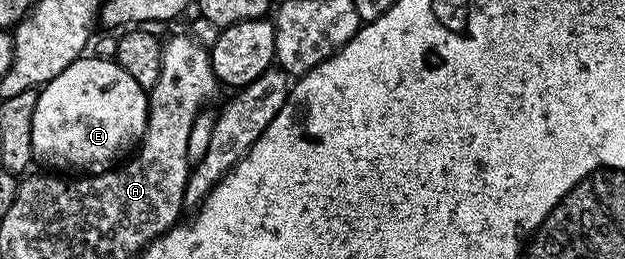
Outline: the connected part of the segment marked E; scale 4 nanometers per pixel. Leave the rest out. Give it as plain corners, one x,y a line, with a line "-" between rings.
87,58
73,61
39,91
37,109
33,109
33,160
43,166
40,168
100,175
130,156
147,132
149,95
145,88
137,85
114,58

